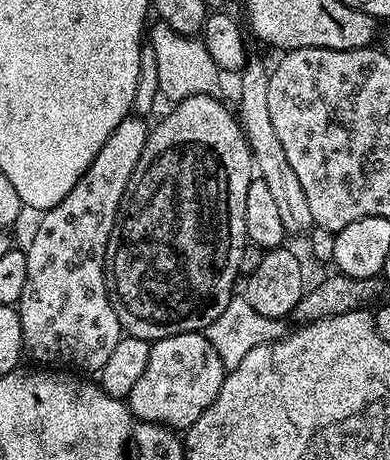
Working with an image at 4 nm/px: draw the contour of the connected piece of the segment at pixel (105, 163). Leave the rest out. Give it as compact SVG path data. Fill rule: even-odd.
M139 117L123 119L121 125L109 133L109 141L101 145L89 169L81 173L77 185L65 193L56 207L50 207L38 216L39 224L31 235L31 244L25 247L25 286L17 304L23 347L28 356L31 354L39 362L36 364L97 373L105 361L109 361L113 349L117 349L117 341L125 334L111 304L111 294L107 291L107 246L115 233L115 219L119 215L123 194L131 183L133 169L137 169L137 161L141 161L141 149L145 149L147 144L149 127L143 123L146 122Z

